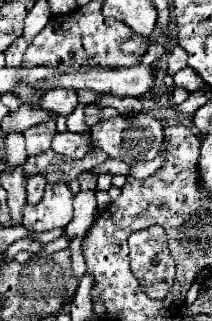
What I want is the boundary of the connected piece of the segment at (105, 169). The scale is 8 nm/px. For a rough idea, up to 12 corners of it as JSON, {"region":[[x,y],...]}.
{"region":[[106,159],[94,173],[130,175],[130,167],[120,159]]}

